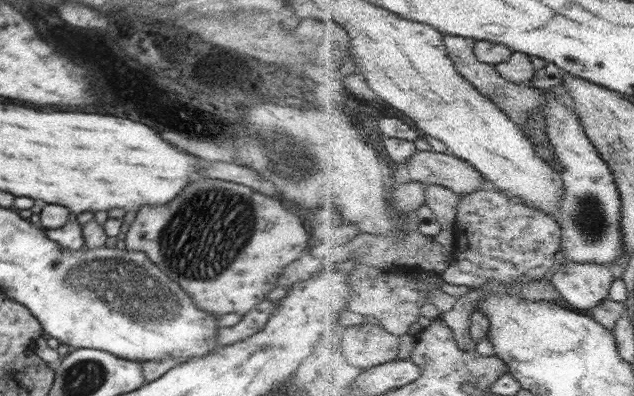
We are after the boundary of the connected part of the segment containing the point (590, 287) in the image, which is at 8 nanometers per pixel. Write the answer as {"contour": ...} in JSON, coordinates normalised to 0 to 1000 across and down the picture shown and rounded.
{"contour":[[[893,652],[886,659],[879,689],[871,699],[871,712],[885,740],[885,747],[909,783],[931,788],[935,778],[950,770],[964,747],[964,730],[968,727],[972,707],[967,697],[967,682],[954,667],[907,662]]]}

